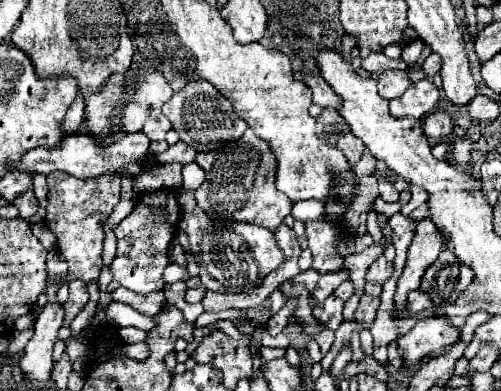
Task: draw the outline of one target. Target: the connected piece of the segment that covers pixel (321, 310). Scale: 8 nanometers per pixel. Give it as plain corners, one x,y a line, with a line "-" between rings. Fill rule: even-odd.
329,296
325,302
321,302
321,304
317,304
313,308
313,316
319,318
319,322
325,328
337,330
341,326
341,322
343,322
341,310
343,310
343,300
339,300
337,296

